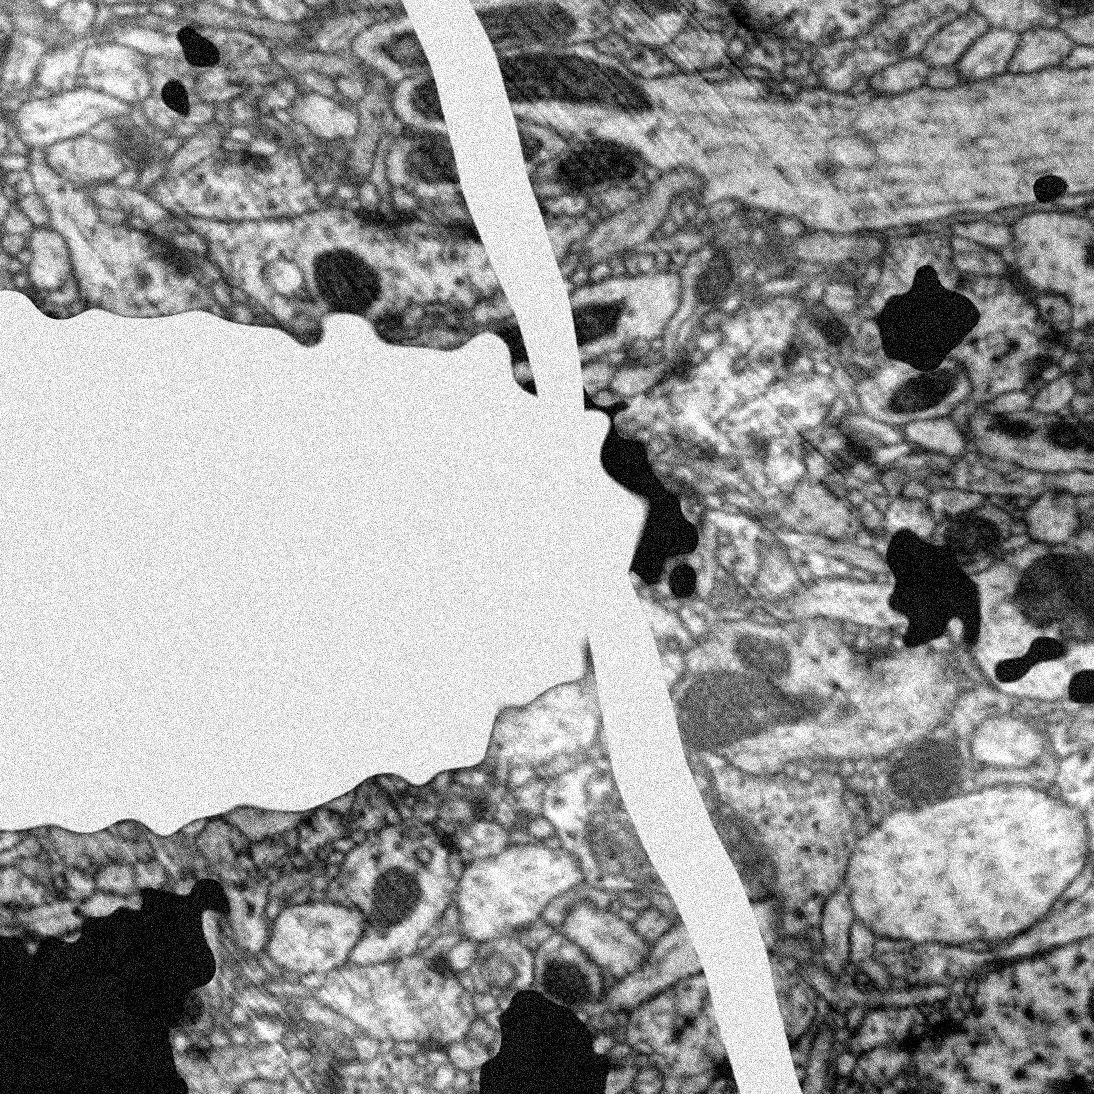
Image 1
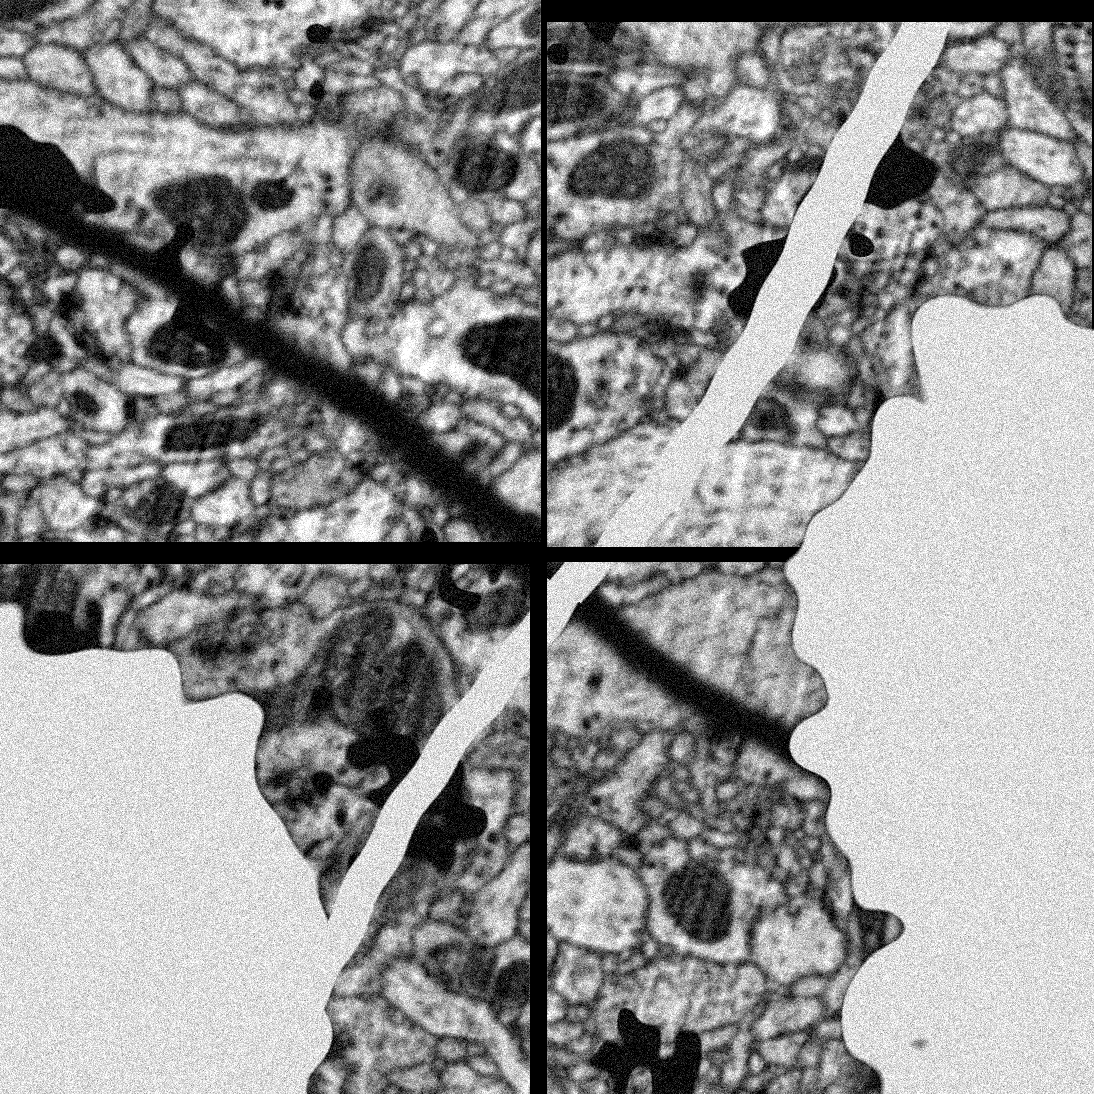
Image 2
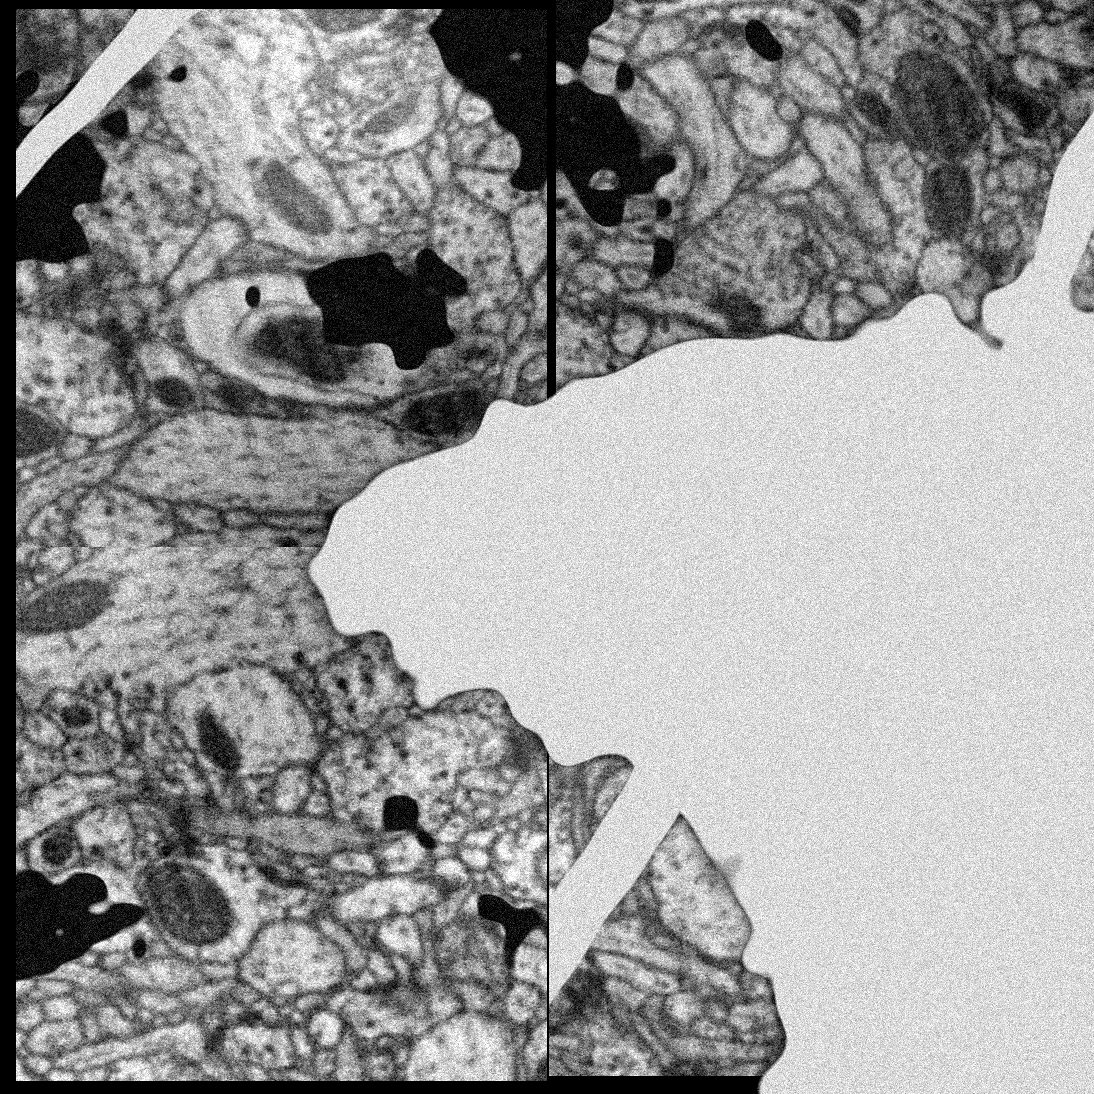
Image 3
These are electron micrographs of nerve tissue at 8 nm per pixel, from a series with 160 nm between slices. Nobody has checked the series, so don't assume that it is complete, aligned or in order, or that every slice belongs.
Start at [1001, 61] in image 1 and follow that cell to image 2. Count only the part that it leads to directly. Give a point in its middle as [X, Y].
[115, 77]

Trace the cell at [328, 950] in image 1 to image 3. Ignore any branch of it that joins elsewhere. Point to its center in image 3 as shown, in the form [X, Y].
[290, 950]

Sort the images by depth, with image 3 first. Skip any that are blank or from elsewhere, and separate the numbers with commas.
3, 2, 1

